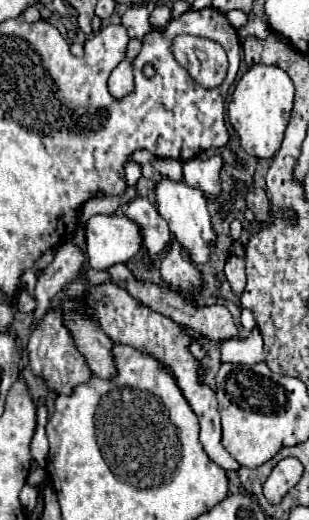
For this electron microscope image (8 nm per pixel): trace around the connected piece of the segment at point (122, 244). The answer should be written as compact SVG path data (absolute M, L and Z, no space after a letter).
M92 216L86 226L88 266L108 270L114 264L126 264L142 246L142 234L136 222L126 216Z

